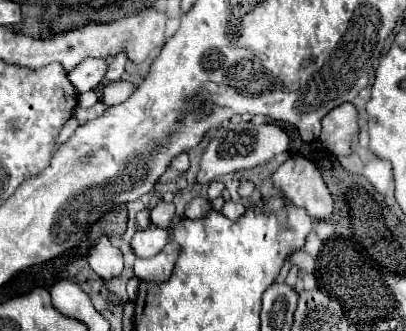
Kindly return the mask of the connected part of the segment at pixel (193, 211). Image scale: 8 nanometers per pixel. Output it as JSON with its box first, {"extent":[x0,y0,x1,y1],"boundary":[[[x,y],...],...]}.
{"extent":[184,197,212,219],"boundary":[[[194,197],[194,199],[188,203],[188,207],[186,207],[186,211],[184,211],[184,217],[186,217],[186,219],[200,219],[200,217],[204,217],[210,209],[212,209],[212,207],[209,201],[206,201],[203,197]]]}

